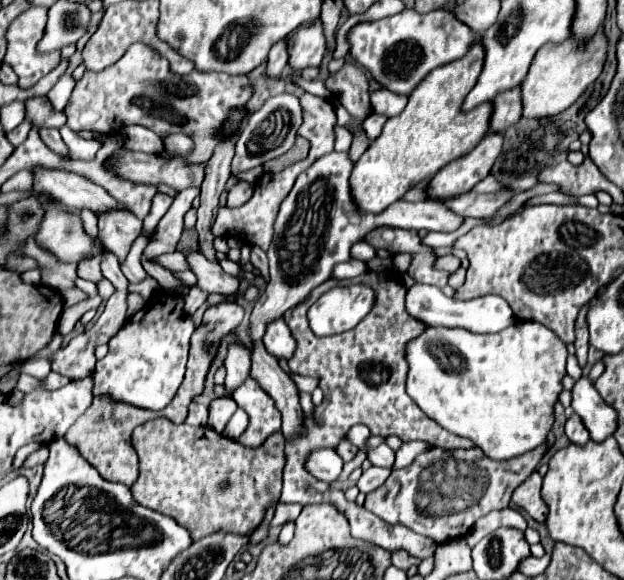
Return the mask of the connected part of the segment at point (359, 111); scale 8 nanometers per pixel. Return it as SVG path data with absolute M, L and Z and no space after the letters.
M348 61L338 73L330 75L326 87L346 107L354 127L364 127L364 121L374 113L368 95L368 77L362 67Z

